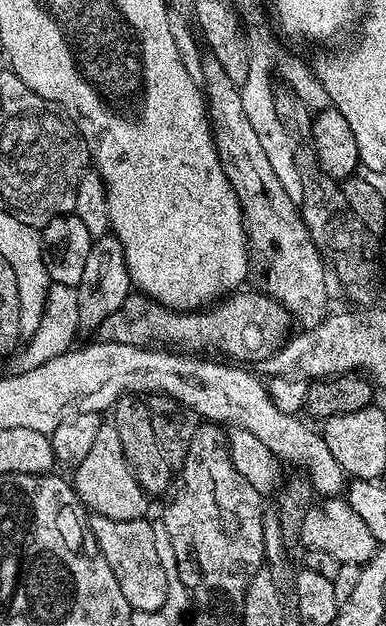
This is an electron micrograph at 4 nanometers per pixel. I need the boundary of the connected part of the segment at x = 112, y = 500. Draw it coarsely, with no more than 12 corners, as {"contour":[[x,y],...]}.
{"contour":[[112,423],[73,466],[93,516],[137,521],[151,498],[136,483]]}

